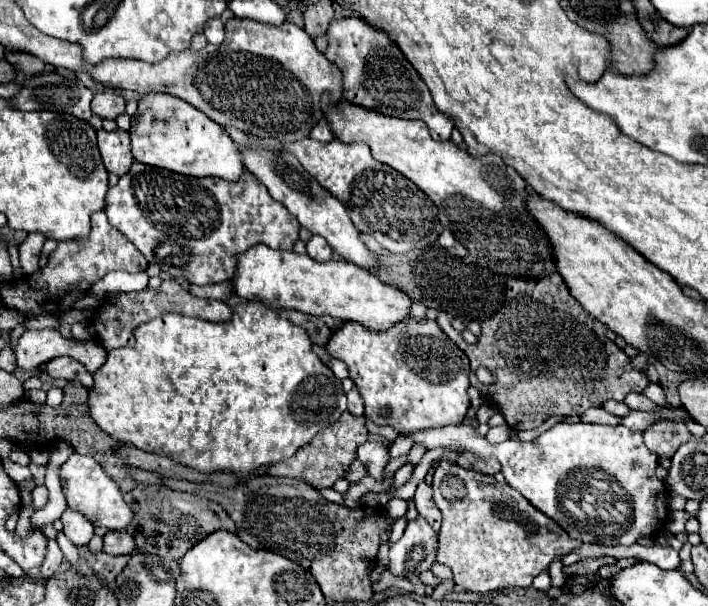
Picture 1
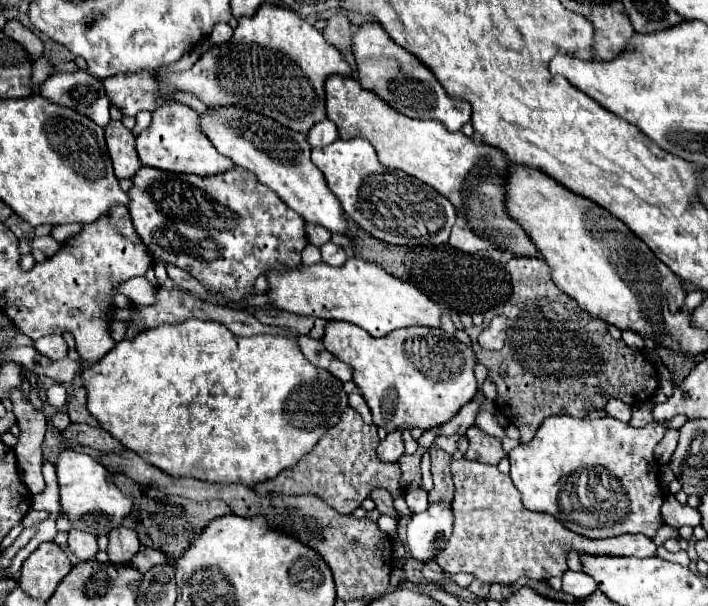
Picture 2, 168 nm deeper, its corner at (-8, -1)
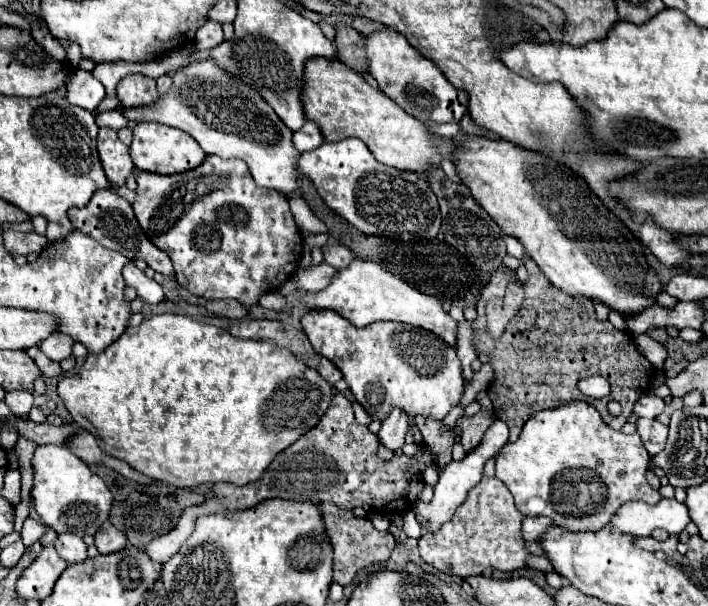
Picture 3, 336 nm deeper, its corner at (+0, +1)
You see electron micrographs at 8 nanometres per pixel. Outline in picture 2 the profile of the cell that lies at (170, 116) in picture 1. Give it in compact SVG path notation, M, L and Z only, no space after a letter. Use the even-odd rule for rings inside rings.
M164 100L156 106L156 110L152 112L152 124L146 130L142 130L136 138L136 150L144 166L168 172L212 176L234 168L234 162L218 154L218 150L214 150L214 144L202 134L200 114L176 100Z

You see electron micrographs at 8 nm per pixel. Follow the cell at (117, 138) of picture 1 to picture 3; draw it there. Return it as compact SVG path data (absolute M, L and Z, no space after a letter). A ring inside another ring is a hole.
M100 128L98 132L98 154L106 178L114 186L124 186L126 178L132 174L134 164L128 152L128 146L122 144L112 128Z

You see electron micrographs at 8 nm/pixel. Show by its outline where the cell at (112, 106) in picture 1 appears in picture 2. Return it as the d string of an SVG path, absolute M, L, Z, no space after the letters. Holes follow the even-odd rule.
M138 70L126 74L114 74L104 80L106 96L110 104L120 108L122 116L136 116L140 110L154 110L158 102L158 82L152 72Z

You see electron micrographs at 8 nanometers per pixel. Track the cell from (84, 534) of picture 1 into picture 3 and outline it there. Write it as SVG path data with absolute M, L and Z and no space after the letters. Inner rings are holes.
M58 534L56 540L56 552L68 562L68 564L76 564L76 562L84 562L86 556L86 544L80 536L74 534Z

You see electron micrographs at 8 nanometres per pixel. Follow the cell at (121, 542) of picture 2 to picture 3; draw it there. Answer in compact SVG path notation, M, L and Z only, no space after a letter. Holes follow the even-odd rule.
M106 520L106 524L94 534L94 546L100 554L112 554L126 548L126 536Z

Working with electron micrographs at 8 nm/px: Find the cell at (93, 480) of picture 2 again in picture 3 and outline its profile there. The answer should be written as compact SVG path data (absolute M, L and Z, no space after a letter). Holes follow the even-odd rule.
M38 446L32 458L34 486L32 502L42 522L54 528L58 534L96 534L104 524L112 506L112 492L106 488L100 476L96 476L78 456L62 446Z

